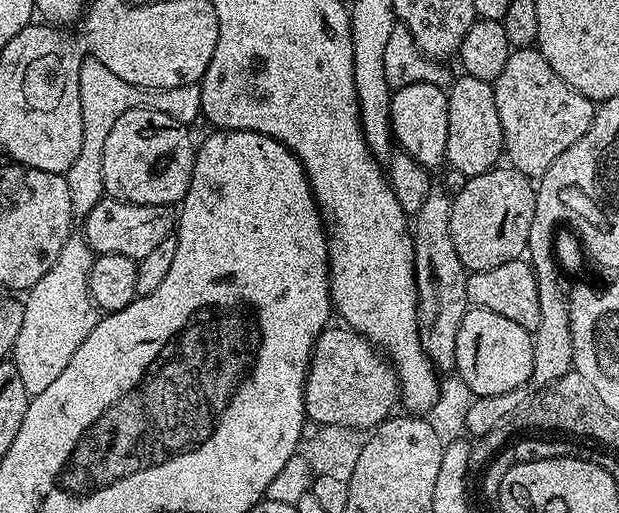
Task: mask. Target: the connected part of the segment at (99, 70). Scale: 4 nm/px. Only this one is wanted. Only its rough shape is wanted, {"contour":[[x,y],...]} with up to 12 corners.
{"contour":[[88,55],[79,66],[83,146],[63,175],[73,215],[106,195],[103,142],[128,108],[189,126],[201,88],[145,89]]}

